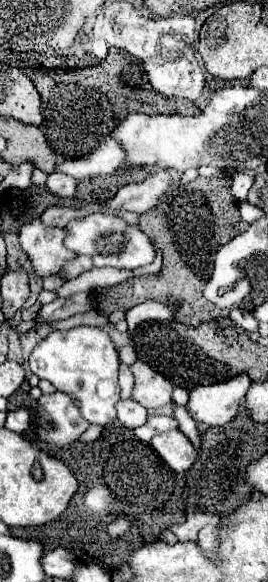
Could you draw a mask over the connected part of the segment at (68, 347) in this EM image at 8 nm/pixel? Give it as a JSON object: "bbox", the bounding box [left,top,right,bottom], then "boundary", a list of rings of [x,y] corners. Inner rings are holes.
{"bbox":[29,326,121,426],"boundary":[[[75,326],[71,330],[49,332],[49,336],[31,352],[29,368],[39,378],[49,380],[57,390],[69,394],[89,424],[107,426],[117,418],[115,404],[121,394],[117,384],[119,356],[113,340],[103,328]]]}

